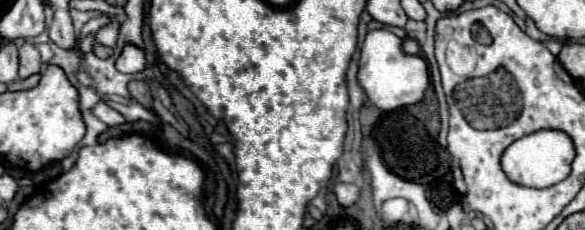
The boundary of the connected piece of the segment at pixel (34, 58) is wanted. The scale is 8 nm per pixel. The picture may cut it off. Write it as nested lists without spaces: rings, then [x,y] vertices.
[[[23,43],[19,47],[19,77],[25,79],[37,73],[41,67],[41,55],[33,43]]]

